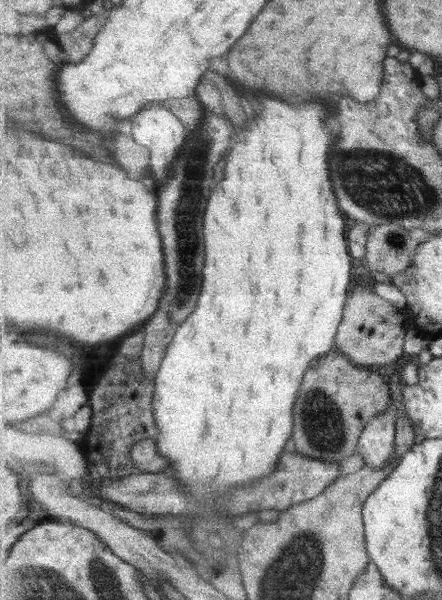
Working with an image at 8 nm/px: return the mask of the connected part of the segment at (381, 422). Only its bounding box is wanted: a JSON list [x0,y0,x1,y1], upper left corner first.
[357,396,397,469]

